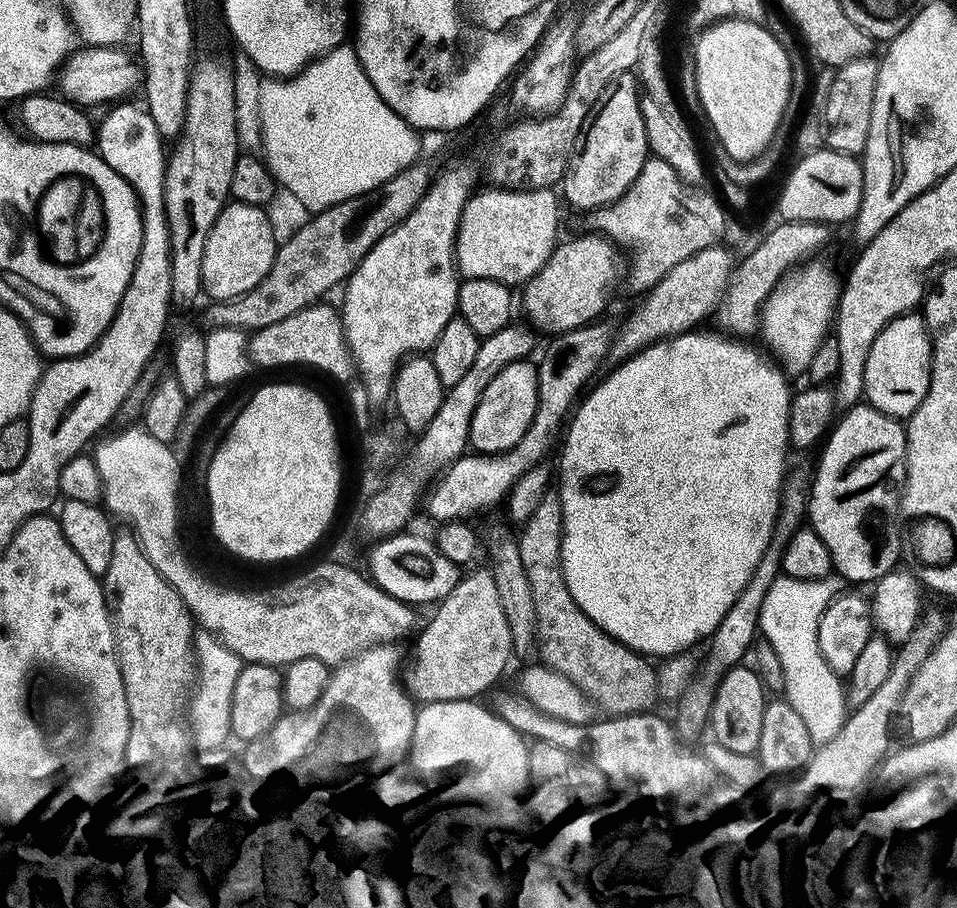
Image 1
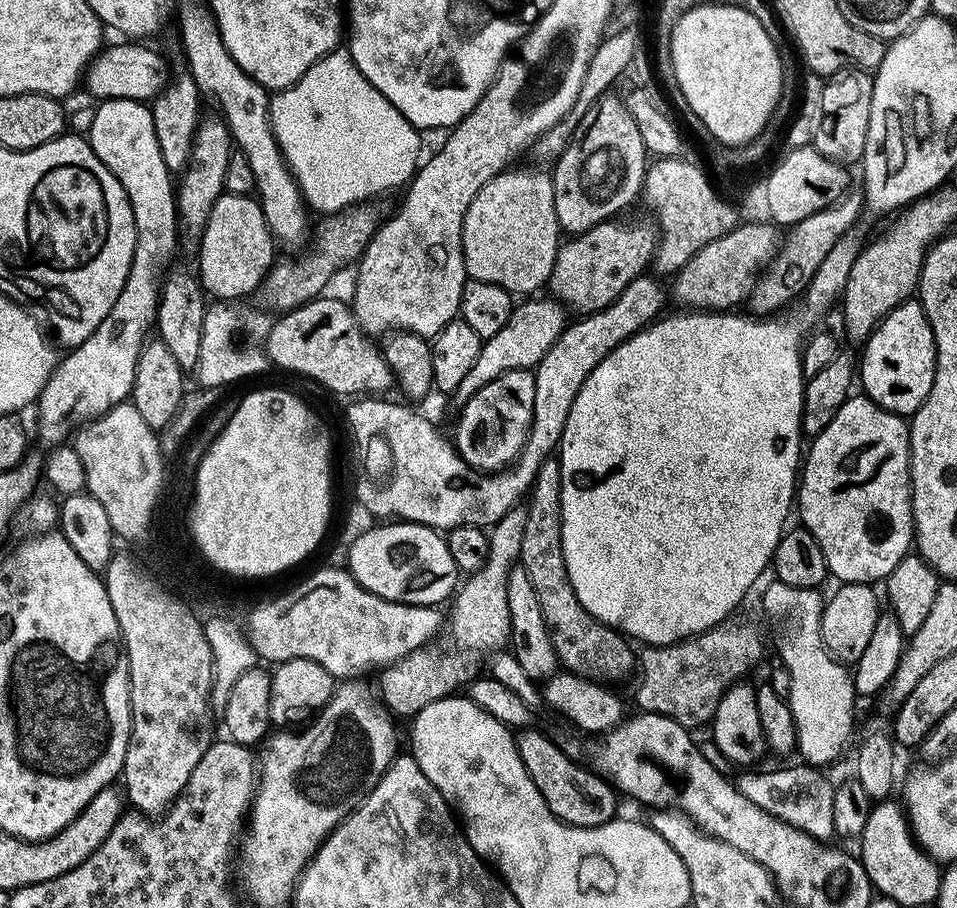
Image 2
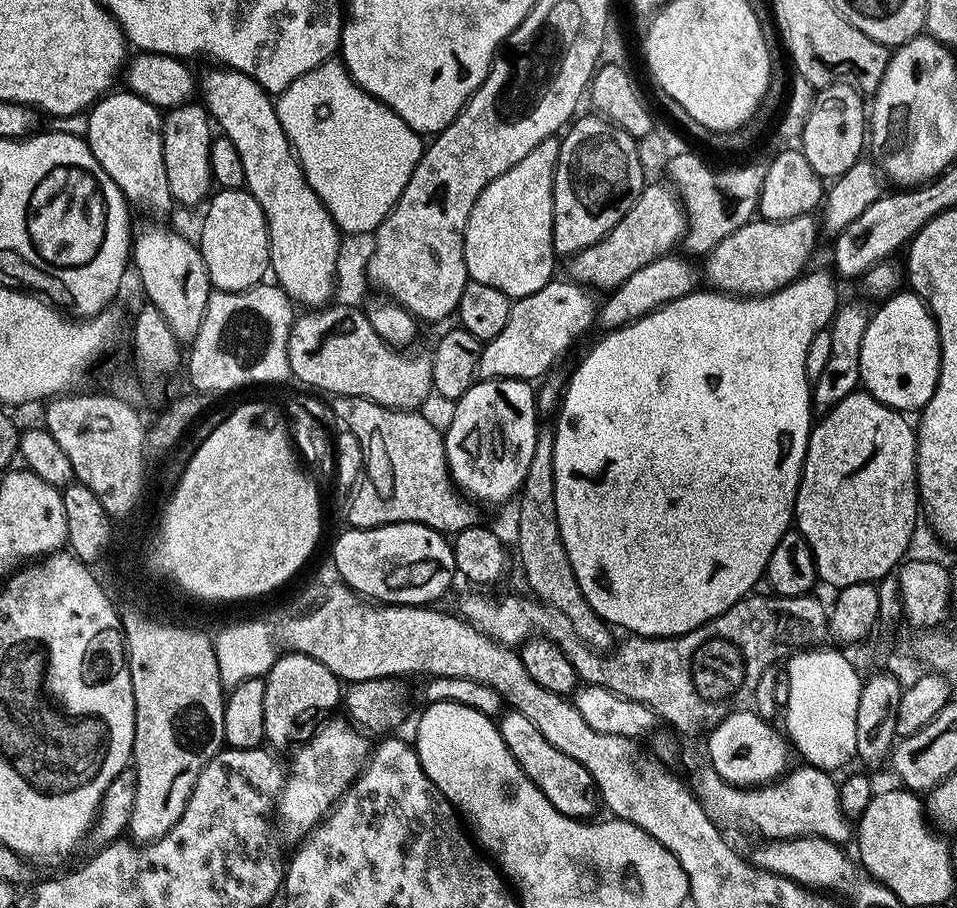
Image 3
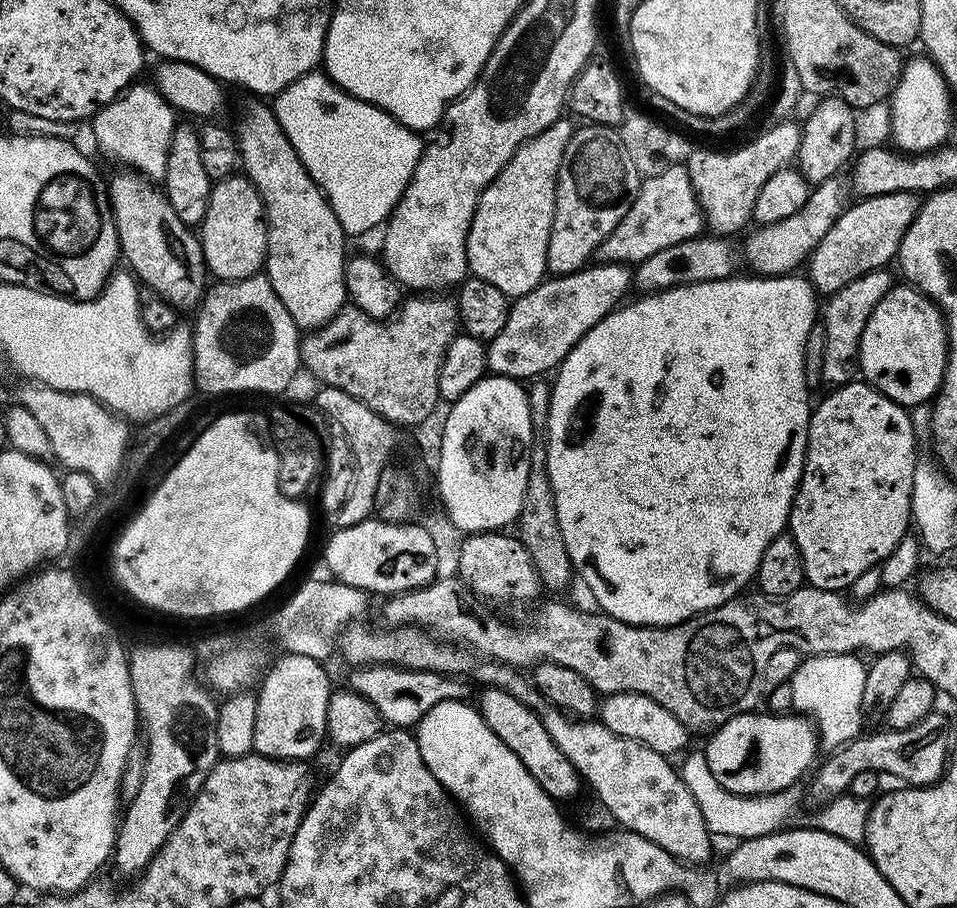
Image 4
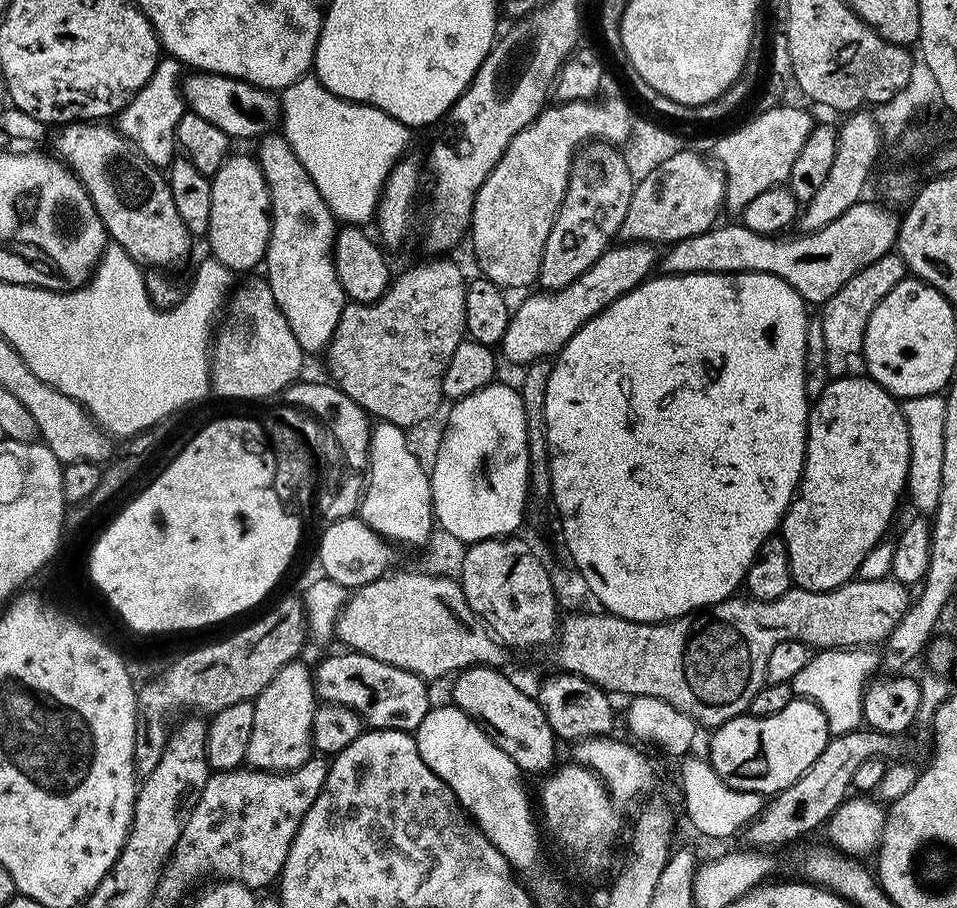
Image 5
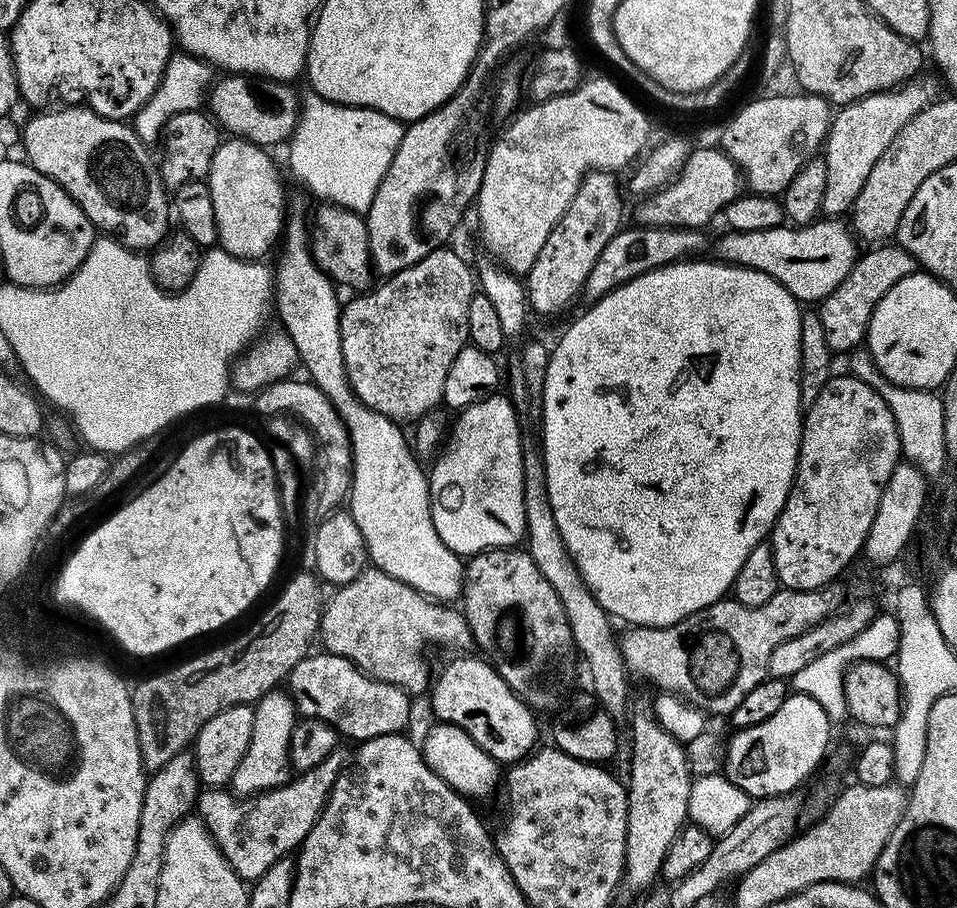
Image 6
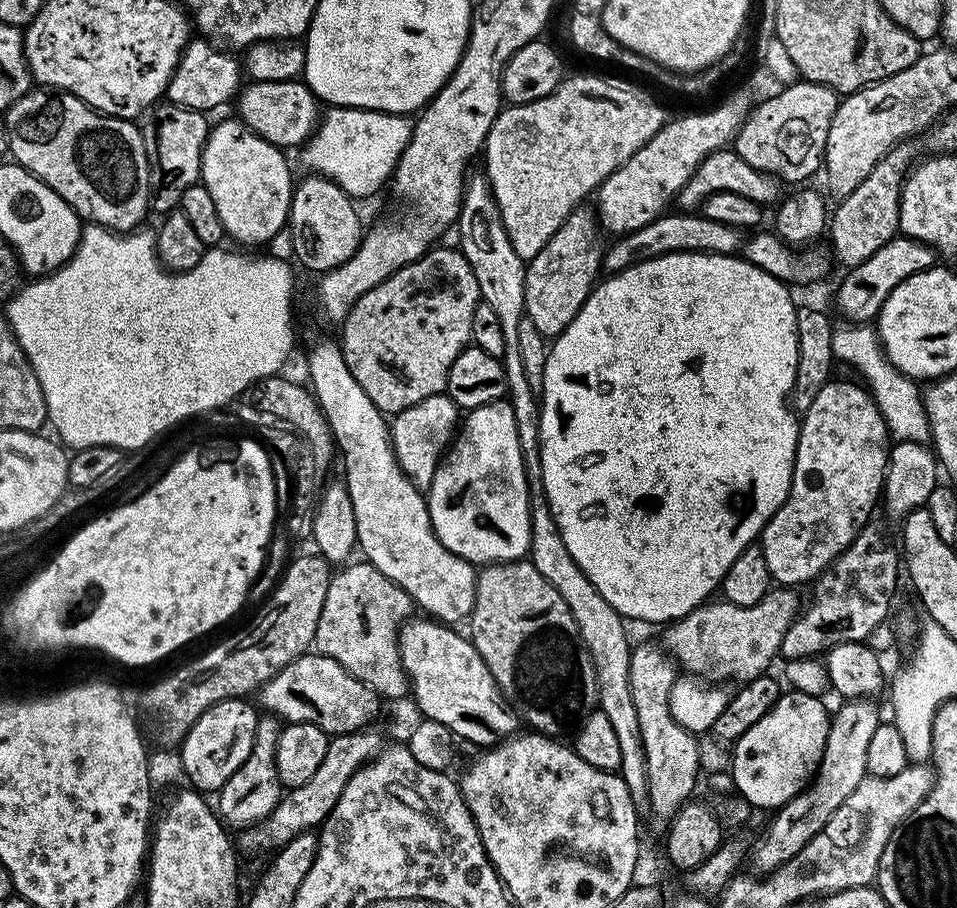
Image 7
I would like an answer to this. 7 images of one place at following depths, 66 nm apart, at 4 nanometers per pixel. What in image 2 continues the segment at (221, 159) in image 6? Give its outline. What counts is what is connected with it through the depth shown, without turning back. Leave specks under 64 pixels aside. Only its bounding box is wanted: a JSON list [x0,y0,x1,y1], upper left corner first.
[198,194,274,302]

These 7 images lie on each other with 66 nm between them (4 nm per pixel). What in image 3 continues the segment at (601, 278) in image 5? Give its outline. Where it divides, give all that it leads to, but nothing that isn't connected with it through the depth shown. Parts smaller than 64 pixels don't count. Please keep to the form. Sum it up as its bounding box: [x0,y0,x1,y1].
[479,278,598,382]

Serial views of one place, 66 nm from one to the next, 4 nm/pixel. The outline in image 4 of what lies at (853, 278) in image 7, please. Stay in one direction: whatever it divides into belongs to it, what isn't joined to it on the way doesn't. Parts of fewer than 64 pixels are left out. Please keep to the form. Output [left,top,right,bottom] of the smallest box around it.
[822,267,894,389]

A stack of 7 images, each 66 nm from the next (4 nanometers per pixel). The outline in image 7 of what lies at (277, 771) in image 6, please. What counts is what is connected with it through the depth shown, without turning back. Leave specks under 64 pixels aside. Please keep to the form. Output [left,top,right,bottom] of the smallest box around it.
[218,719,282,830]

